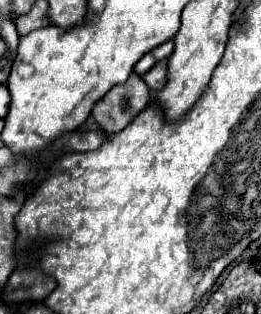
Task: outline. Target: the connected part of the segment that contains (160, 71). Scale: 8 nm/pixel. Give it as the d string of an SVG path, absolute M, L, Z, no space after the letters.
M162 61L162 63L154 65L148 73L142 75L142 79L146 81L146 85L148 85L150 91L158 91L158 89L164 87L164 83L166 83L166 63L168 61Z

